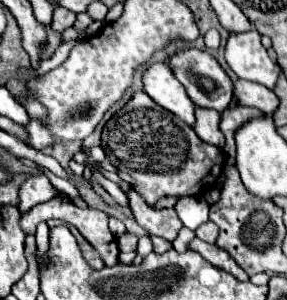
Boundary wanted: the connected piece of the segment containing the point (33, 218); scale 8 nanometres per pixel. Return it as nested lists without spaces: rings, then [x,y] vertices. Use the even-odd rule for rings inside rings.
[[[51,199],[39,203],[37,207],[21,213],[21,229],[27,235],[35,235],[37,225],[49,219],[60,219],[77,227],[77,231],[93,245],[107,267],[115,265],[117,259],[117,239],[111,235],[107,227],[107,215],[97,209],[81,209],[73,203],[65,203],[61,199]]]

